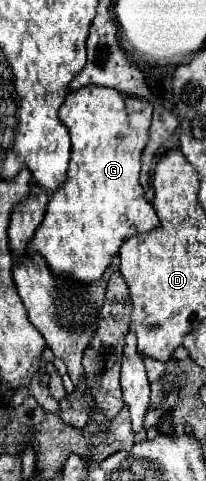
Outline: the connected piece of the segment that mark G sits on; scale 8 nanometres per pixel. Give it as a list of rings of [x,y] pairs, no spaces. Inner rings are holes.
[[[91,85],[67,93],[65,103],[59,109],[59,117],[71,133],[71,161],[67,179],[51,195],[45,219],[27,245],[27,253],[41,253],[53,273],[71,275],[75,279],[81,279],[81,283],[91,283],[103,275],[103,271],[111,263],[111,257],[119,253],[119,247],[125,239],[137,233],[151,231],[159,225],[153,205],[145,201],[143,187],[139,185],[141,151],[147,143],[151,113],[153,105],[149,101],[125,95],[109,87]]]

